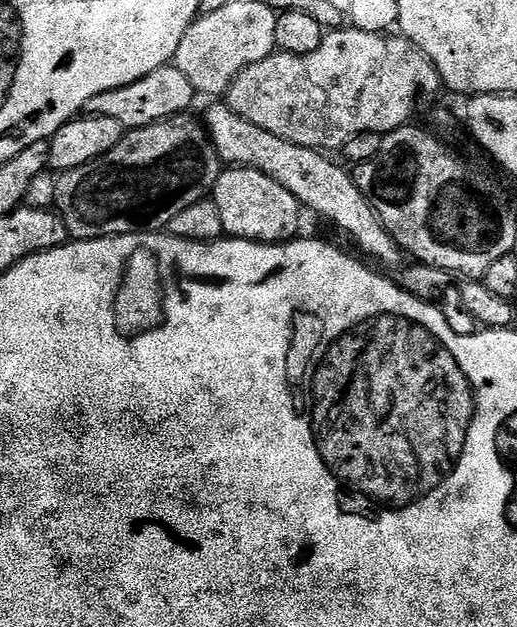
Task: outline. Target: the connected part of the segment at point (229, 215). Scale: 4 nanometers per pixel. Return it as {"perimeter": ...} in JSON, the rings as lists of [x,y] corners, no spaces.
{"perimeter":[[[251,167],[224,170],[215,183],[213,198],[221,212],[221,225],[232,239],[247,239],[251,243],[289,243],[300,234],[301,204],[289,189],[277,185],[273,177]]]}

